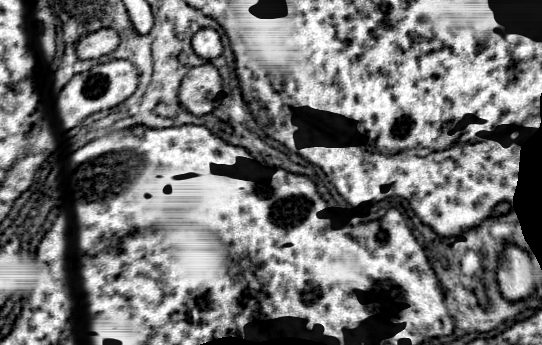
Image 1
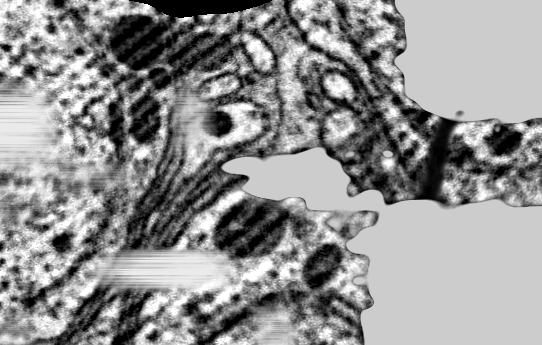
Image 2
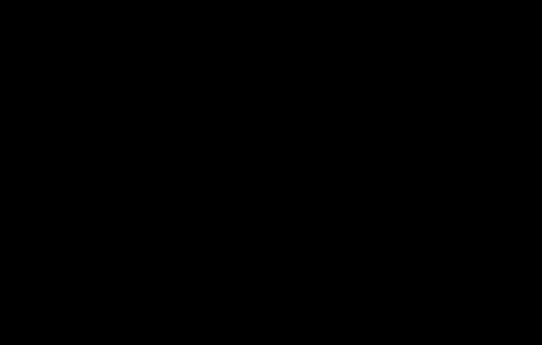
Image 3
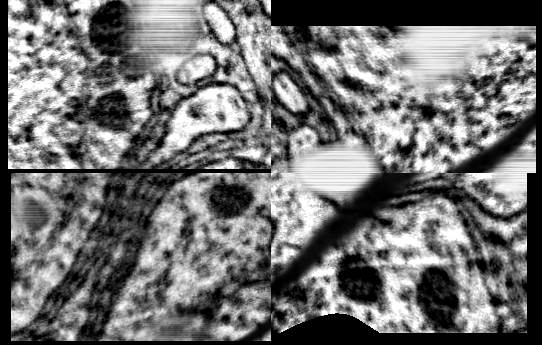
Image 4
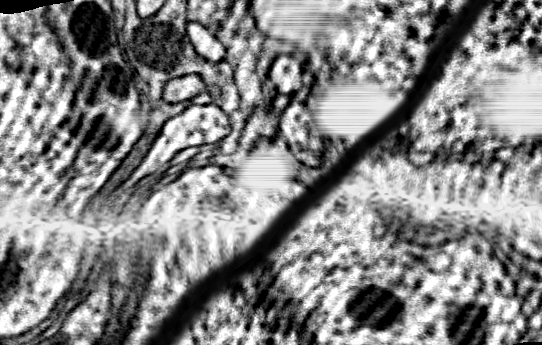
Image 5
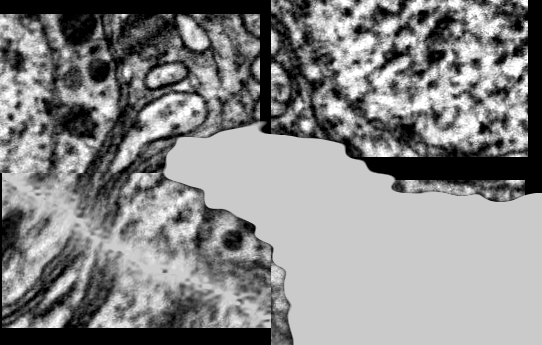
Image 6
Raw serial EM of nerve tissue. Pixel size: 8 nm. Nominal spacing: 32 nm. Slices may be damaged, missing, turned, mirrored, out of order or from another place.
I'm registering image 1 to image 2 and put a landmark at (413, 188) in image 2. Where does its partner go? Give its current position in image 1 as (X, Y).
(263, 138)

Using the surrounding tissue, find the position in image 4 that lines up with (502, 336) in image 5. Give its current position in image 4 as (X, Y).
(473, 325)

